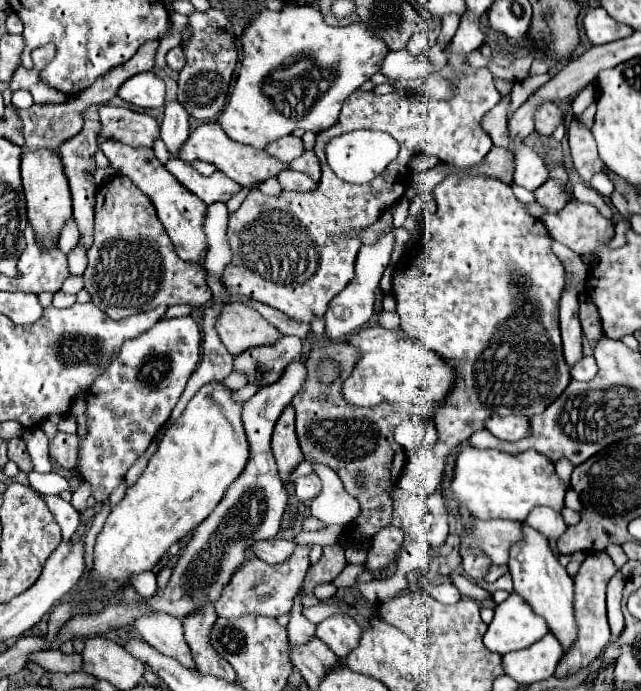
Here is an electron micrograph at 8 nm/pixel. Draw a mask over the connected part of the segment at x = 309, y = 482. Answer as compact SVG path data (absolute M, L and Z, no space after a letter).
M308 474L308 476L298 478L298 480L294 482L294 486L296 486L296 496L298 496L300 500L312 500L312 498L318 496L320 490L322 490L322 484L318 482L318 476L316 476L316 474Z

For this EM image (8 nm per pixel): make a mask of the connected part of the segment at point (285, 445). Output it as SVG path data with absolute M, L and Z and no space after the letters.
M292 404L284 408L280 414L274 434L272 434L272 454L276 458L278 470L282 474L282 480L288 482L290 470L304 460L304 454L298 446L298 436L296 436L296 426L294 426L294 408Z

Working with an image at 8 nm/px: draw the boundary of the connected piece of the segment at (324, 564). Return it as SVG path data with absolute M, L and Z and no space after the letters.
M339 544L325 546L319 562L310 564L306 572L302 584L302 604L304 606L318 604L318 598L314 596L314 588L322 582L332 582L342 572L344 566L346 566L345 550Z

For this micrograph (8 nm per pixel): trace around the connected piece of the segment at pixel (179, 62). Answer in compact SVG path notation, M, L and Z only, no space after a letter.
M172 48L168 50L166 54L166 64L174 70L180 70L184 66L184 54L182 54L182 48Z

